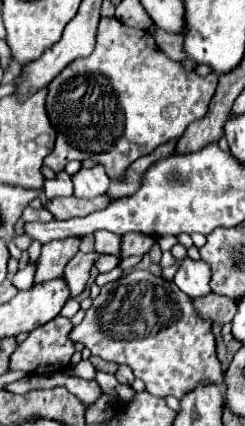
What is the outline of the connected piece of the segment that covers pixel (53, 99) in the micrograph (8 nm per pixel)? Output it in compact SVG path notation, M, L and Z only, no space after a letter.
M101 17L99 27L97 27L97 45L95 45L95 51L93 51L89 57L85 57L85 59L77 59L77 61L69 63L69 65L47 85L45 109L47 109L47 115L49 115L49 121L51 121L53 129L57 131L57 139L55 139L53 151L43 159L43 165L51 167L55 173L59 173L59 171L67 165L67 161L71 161L71 159L79 159L79 161L91 159L91 161L95 161L95 163L105 165L105 169L107 169L109 175L115 175L115 177L123 179L123 177L125 177L125 171L129 169L129 165L131 165L133 161L137 161L139 157L151 153L155 147L167 143L169 139L181 137L191 121L197 121L199 117L205 117L205 115L207 115L209 101L211 101L211 97L213 97L213 93L215 93L215 87L217 87L217 75L215 75L215 73L209 73L209 75L205 75L205 77L199 77L199 75L193 73L193 71L185 71L177 61L171 61L171 59L155 45L155 39L153 39L147 31L127 29L127 25L123 25L123 23L121 23L119 19L115 19L115 17L111 17L111 19L109 19L109 17Z

